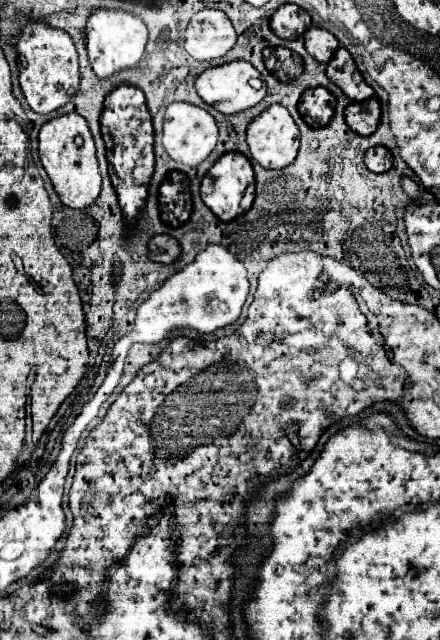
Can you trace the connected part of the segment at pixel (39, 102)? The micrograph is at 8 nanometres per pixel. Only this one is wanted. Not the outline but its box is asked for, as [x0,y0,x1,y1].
[19,22,79,114]

